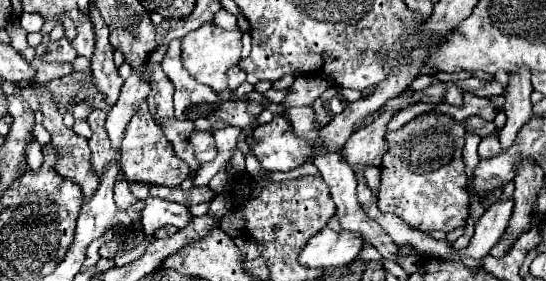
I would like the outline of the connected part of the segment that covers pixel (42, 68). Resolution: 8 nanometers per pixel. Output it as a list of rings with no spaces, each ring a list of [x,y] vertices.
[[[39,58],[33,60],[33,66],[35,66],[35,70],[37,70],[37,72],[35,72],[35,78],[31,80],[33,84],[47,84],[47,82],[53,80],[53,78],[61,78],[61,76],[73,72],[71,64],[47,64],[47,62],[39,60]]]

